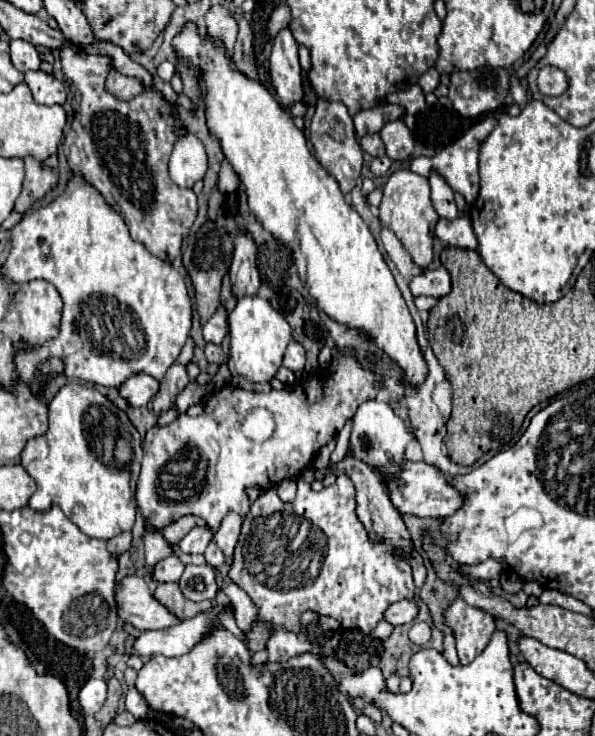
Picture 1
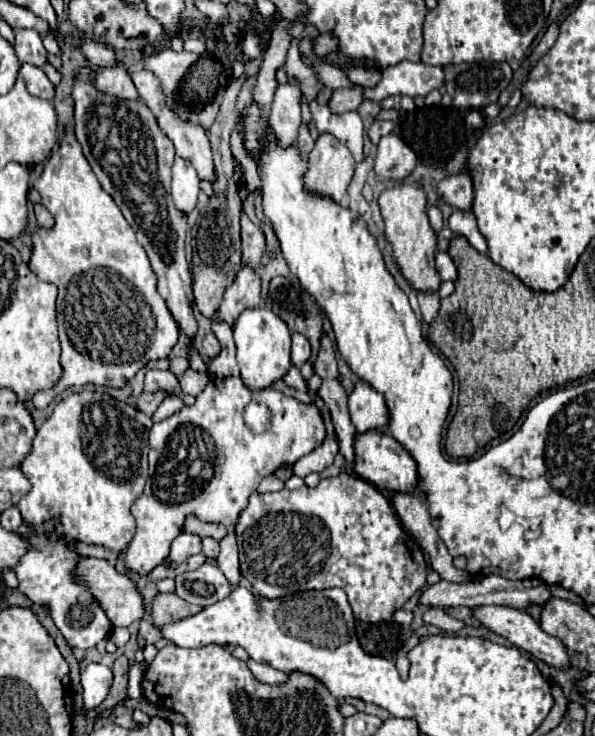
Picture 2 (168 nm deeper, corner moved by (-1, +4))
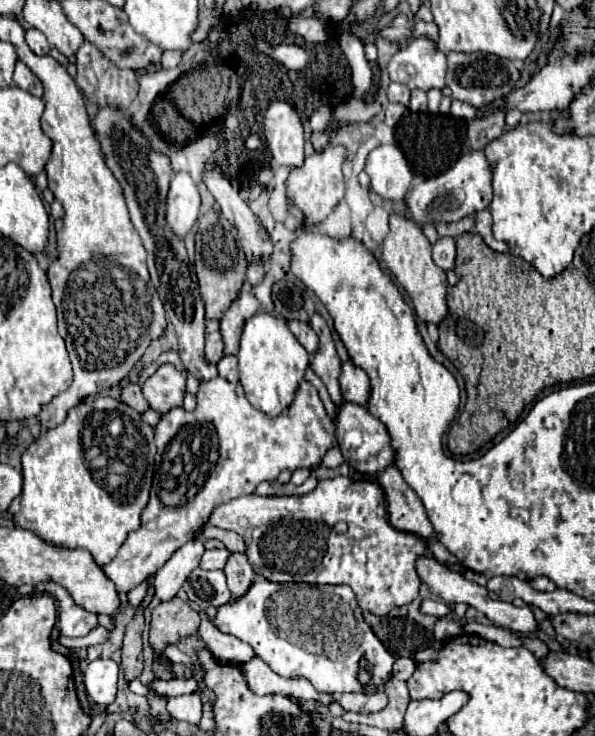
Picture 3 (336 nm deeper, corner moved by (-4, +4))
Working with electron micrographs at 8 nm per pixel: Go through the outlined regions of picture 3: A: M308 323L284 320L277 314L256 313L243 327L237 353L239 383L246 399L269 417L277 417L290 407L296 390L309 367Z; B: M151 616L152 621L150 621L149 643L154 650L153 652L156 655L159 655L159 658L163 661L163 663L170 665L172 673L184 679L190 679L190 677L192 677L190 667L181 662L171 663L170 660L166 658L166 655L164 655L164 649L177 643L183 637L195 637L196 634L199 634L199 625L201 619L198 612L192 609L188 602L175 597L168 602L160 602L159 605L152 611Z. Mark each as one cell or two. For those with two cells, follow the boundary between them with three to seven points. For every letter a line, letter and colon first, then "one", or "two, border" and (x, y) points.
A: two, border (287, 320), (286, 324), (289, 330), (305, 351)
B: one

